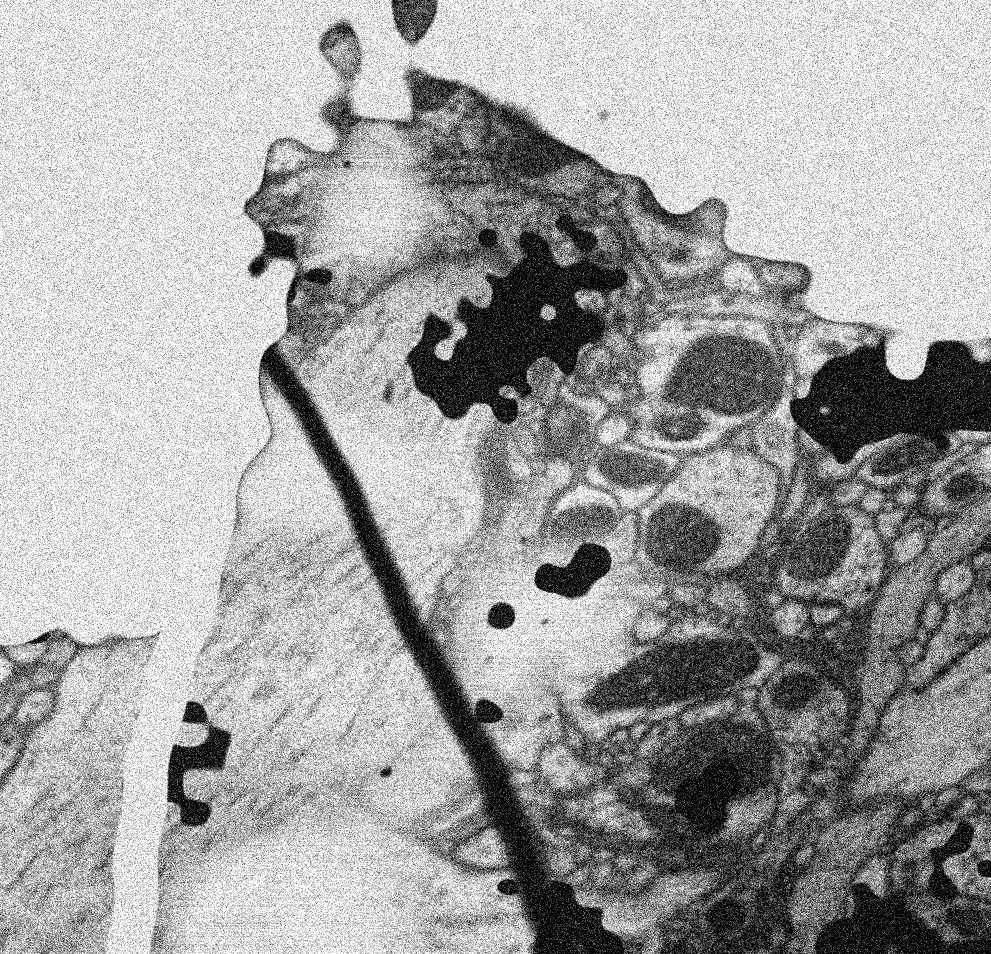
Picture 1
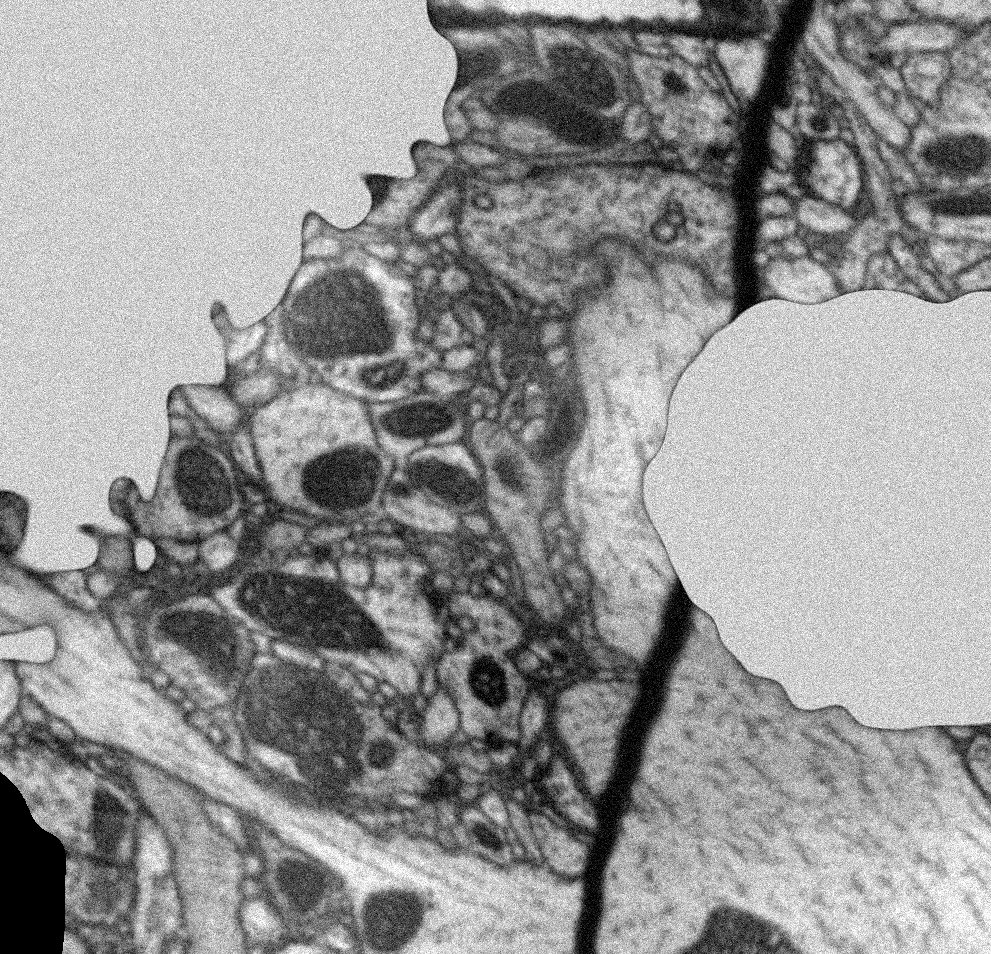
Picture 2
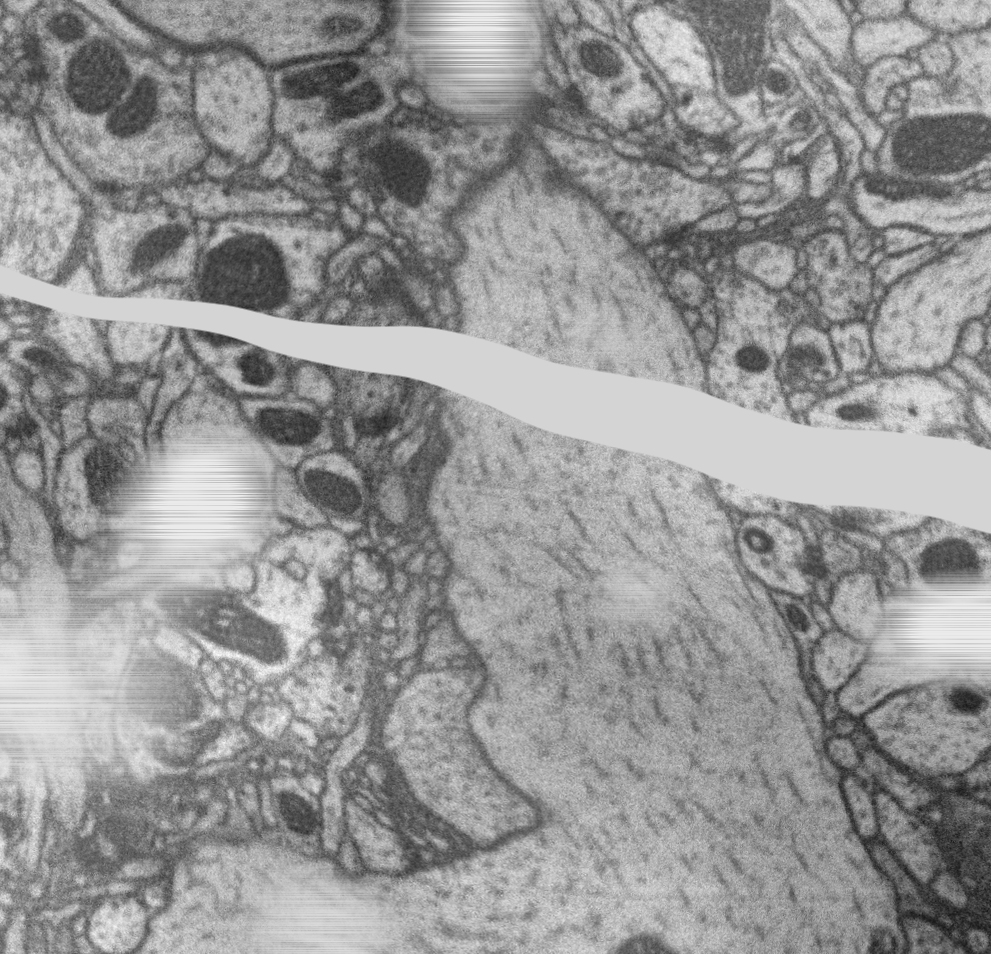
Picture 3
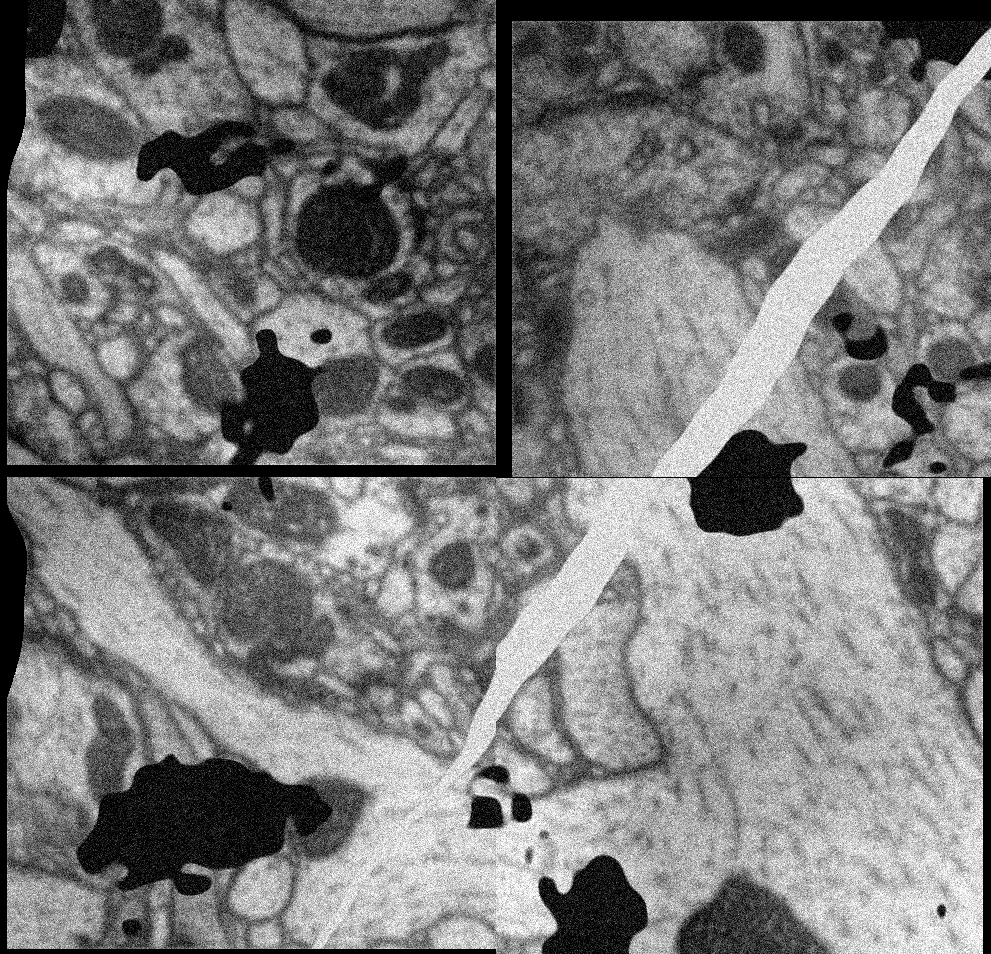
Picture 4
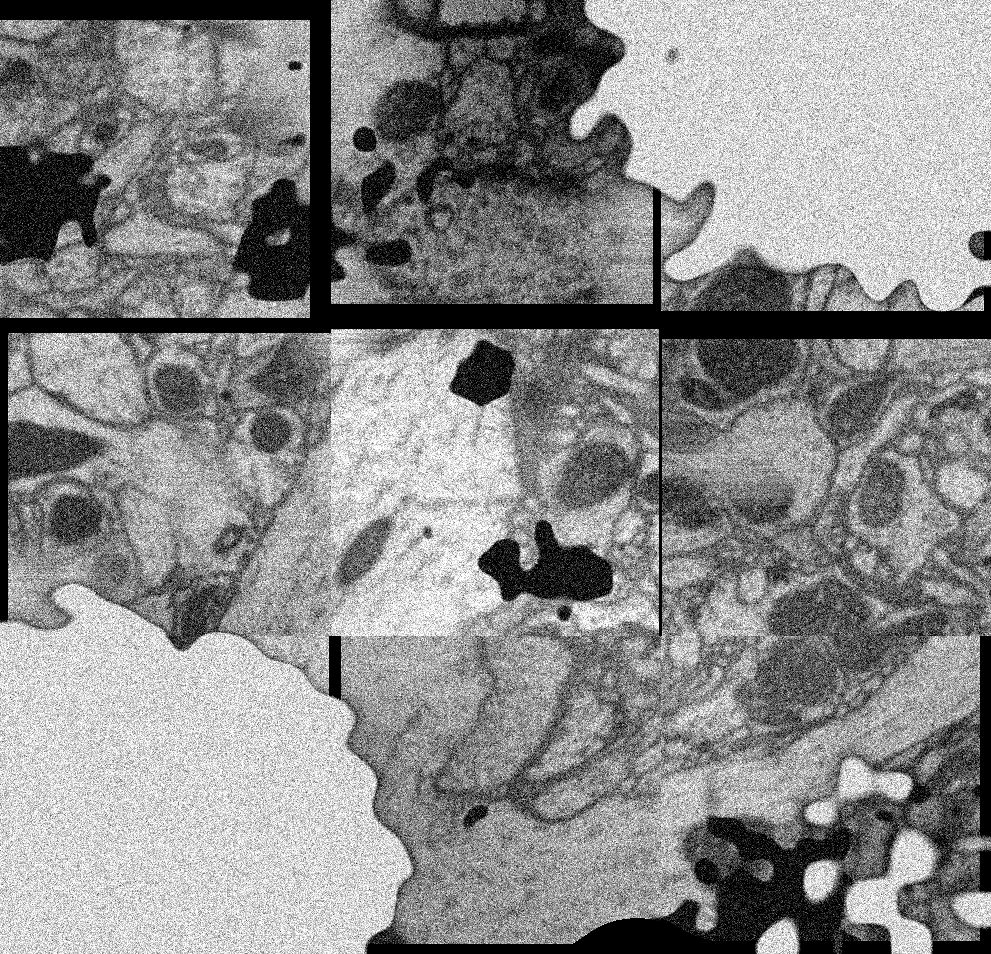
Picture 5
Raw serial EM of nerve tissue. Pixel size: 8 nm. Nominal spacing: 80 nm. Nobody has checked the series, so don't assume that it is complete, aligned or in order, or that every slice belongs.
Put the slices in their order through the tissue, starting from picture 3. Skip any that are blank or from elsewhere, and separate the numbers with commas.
3, 1, 2, 4, 5

